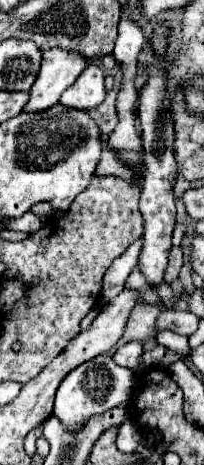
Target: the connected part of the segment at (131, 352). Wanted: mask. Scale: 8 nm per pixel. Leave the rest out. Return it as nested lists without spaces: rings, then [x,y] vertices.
[[[132,341],[132,343],[122,345],[122,347],[116,351],[114,359],[116,359],[120,365],[126,365],[126,367],[134,369],[134,367],[140,363],[140,357],[142,357],[143,353],[144,349],[142,343]]]

